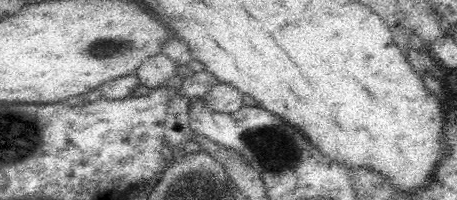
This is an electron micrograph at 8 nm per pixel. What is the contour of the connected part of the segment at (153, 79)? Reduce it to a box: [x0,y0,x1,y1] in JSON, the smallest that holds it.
[135,52,179,89]

